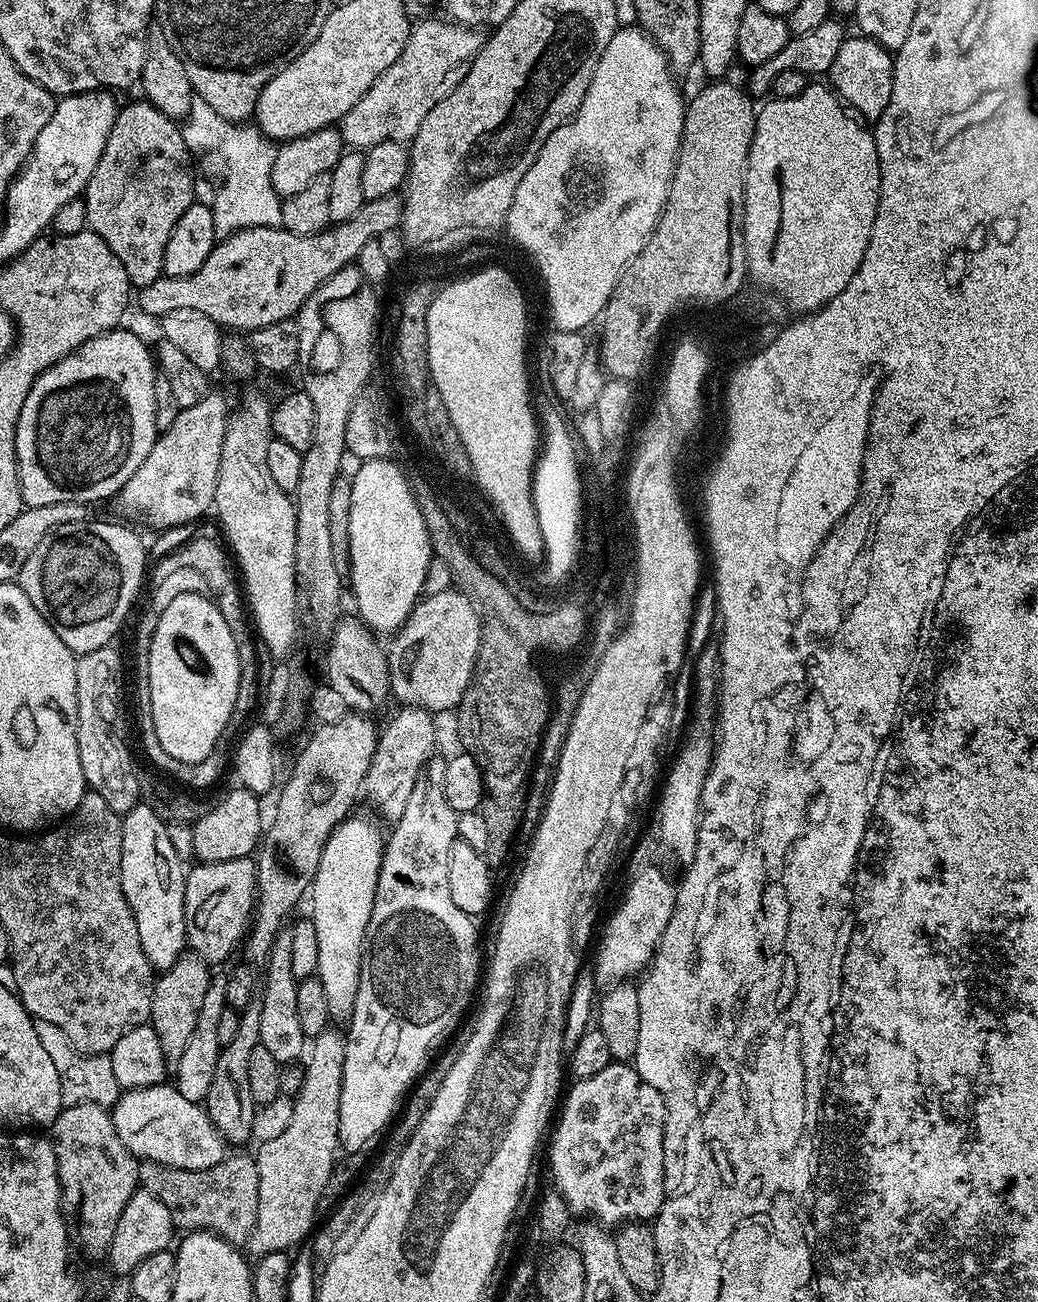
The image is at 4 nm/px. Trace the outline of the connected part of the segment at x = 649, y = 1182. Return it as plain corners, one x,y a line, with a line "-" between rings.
611,1062
604,1070
599,1070
593,1077
577,1079
564,1100
564,1109
560,1112
560,1121
556,1124
556,1133
552,1136
552,1180
551,1183
568,1203
569,1213
576,1212
580,1218
591,1217
593,1221
604,1226
623,1226
629,1222
652,1222
664,1205
664,1119
668,1111
664,1105
664,1096
650,1086
639,1074
635,1067
628,1062

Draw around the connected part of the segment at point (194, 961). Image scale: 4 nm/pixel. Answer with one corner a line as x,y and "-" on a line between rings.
185,950
178,962
174,962
174,966
157,975
150,1023
154,1034
158,1034
164,1061
170,1066
175,1066
178,1058
182,1058
182,1053
194,1034
194,1026
198,1023
198,1010
202,1010
202,1001
206,998
206,990
212,985
212,978
210,965
197,952
191,950

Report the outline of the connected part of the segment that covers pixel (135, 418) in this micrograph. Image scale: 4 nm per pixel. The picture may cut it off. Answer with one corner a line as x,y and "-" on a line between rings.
113,330
103,332
102,335
87,340
77,352
71,352
66,358
59,360
54,366
41,374
30,386
30,394
26,394
26,402
22,402
22,414
18,414
16,423
16,457
18,458
18,474
22,486
22,498
29,508
34,506
50,506
50,502
78,502
79,504
95,505
95,500
111,501
116,493
126,486
130,474
142,466
146,454
154,446
157,438
156,423
154,422
154,378
158,371
154,363
153,353
132,332
120,332

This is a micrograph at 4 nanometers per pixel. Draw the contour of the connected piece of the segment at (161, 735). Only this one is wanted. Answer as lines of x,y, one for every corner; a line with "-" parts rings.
182,594
166,608
153,632
146,672
146,703
162,750
183,764
202,762
230,722
240,685
234,634
207,595

